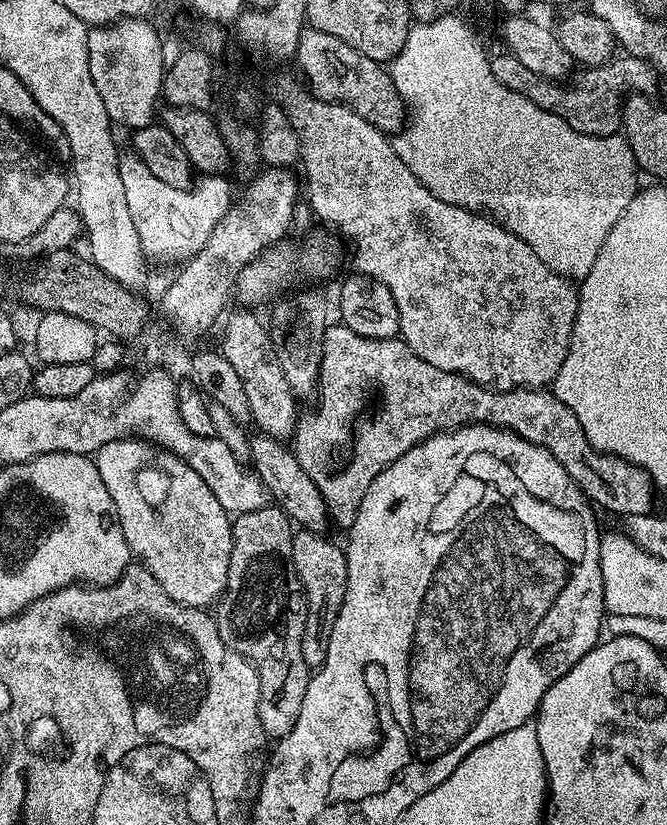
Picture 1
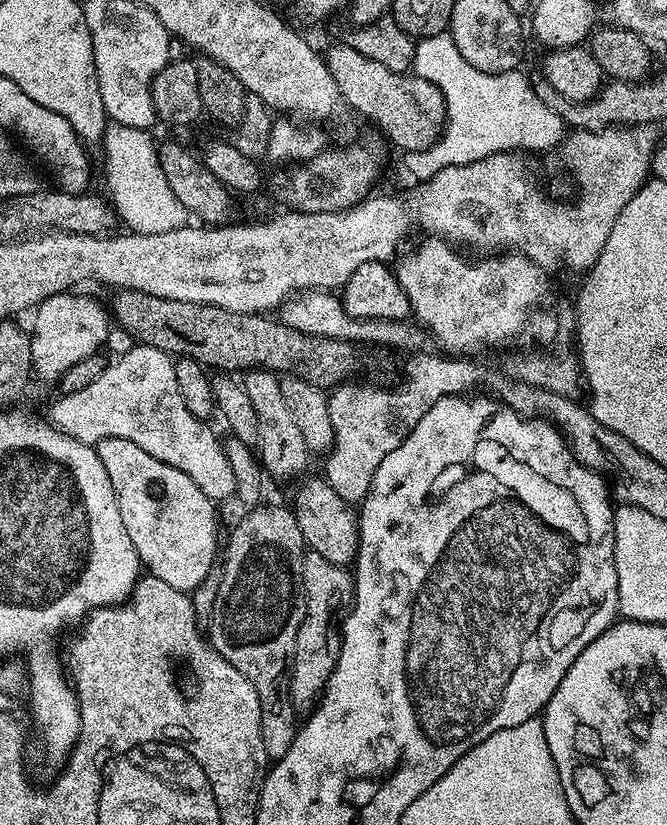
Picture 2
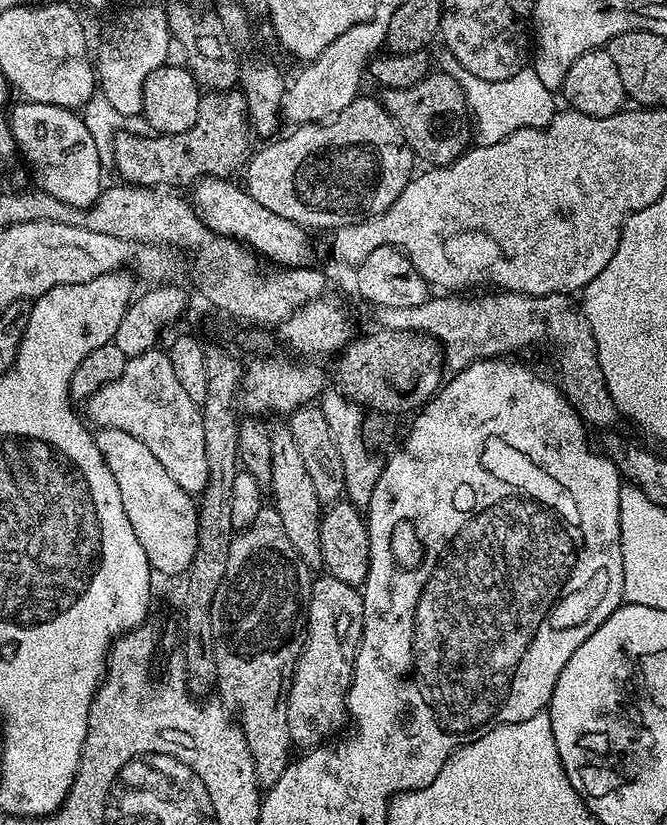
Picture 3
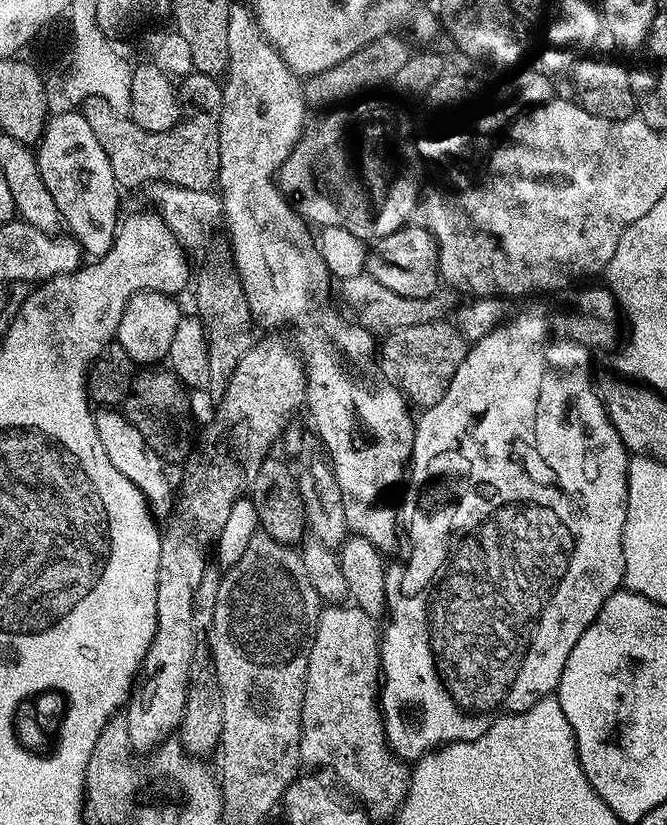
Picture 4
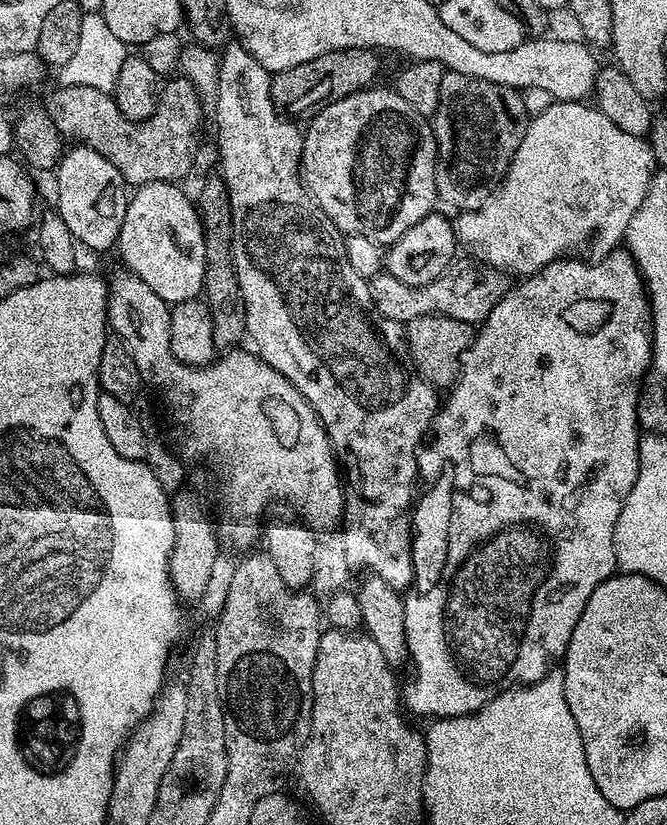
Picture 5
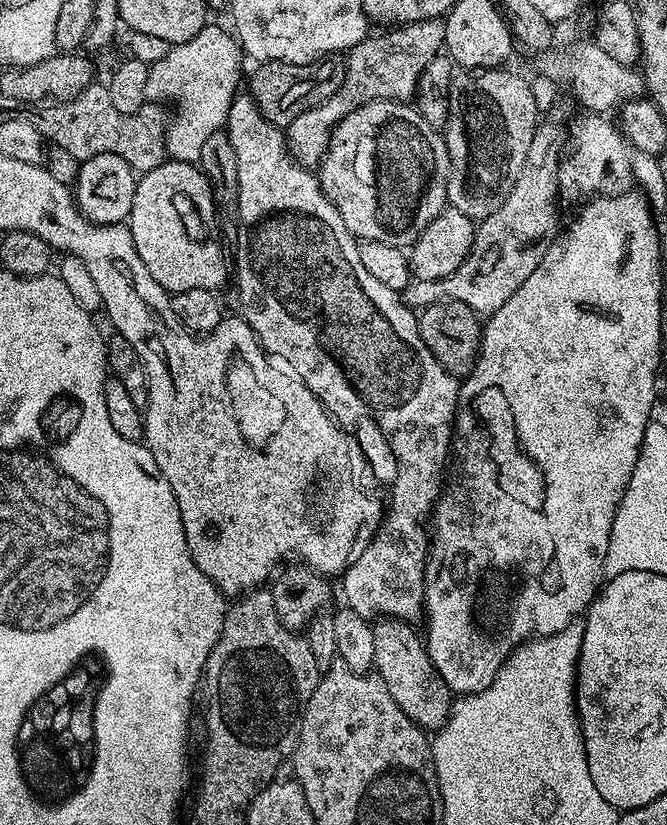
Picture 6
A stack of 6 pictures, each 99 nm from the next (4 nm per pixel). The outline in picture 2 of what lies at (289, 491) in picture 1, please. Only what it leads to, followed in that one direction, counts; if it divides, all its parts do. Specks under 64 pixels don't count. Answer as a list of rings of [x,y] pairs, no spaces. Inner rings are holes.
[[[319,475],[311,476],[304,478],[309,480],[299,481],[300,489],[290,501],[292,513],[296,515],[298,522],[298,530],[302,530],[302,538],[311,551],[322,554],[322,558],[329,562],[351,565],[358,554],[360,541],[360,518],[357,509],[338,498],[338,493],[328,485],[327,480]]]

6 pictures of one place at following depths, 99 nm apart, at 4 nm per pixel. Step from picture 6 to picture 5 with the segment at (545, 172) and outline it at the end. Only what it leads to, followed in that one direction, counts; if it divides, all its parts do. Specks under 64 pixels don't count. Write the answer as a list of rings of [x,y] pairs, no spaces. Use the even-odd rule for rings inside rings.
[[[487,266],[479,267],[453,267],[426,286],[406,286],[406,282],[398,282],[398,278],[385,270],[370,281],[376,311],[387,320],[396,320],[405,326],[423,316],[449,316],[466,325],[479,326],[484,323],[490,310],[498,306],[498,302],[508,293],[510,287],[509,277],[505,273]]]

